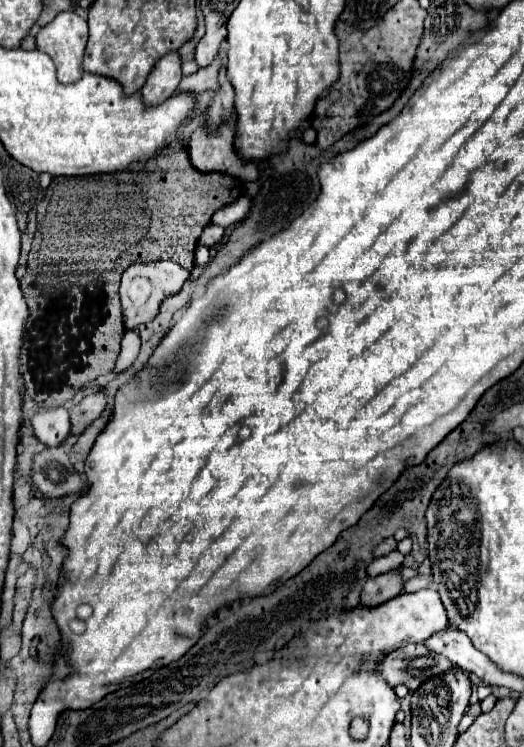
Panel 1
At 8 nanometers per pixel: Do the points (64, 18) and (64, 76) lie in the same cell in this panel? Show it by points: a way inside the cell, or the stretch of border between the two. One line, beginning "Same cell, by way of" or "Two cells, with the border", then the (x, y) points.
Same cell, by way of (65, 47)

